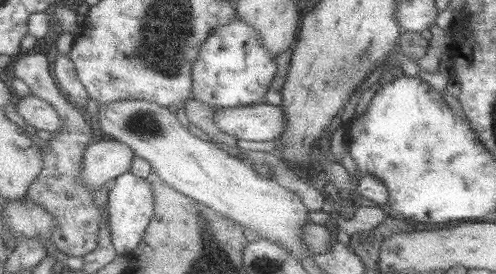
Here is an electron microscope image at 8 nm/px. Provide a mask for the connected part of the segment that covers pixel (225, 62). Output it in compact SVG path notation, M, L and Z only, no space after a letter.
M238 16L227 25L218 25L209 39L206 39L200 58L195 62L193 98L206 104L228 108L250 106L266 100L274 78L280 78L280 58L272 54L258 29Z

